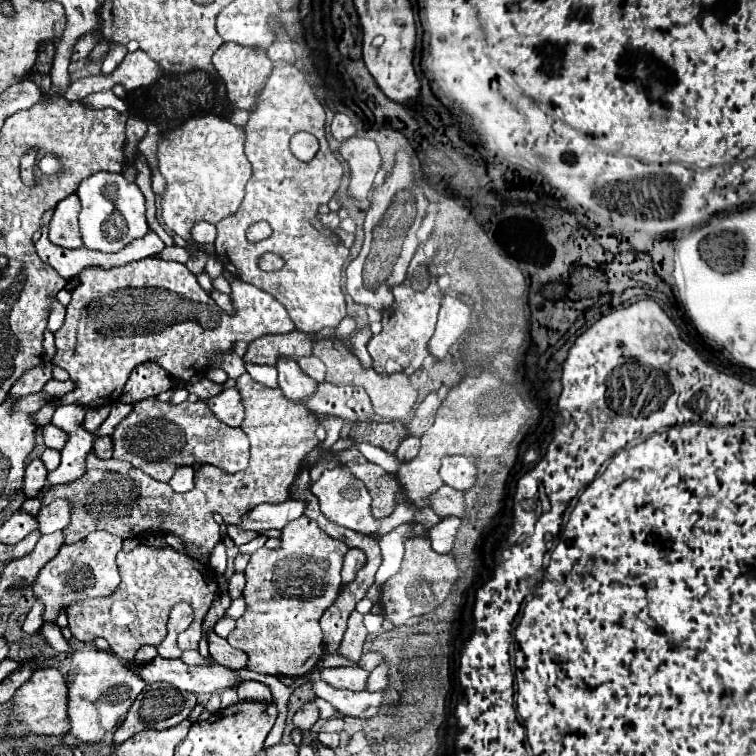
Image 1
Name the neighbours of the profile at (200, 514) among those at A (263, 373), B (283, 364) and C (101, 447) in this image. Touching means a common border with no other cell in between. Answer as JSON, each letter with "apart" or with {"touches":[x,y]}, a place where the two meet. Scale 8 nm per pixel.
{"A":{"touches":[258,382]},"B":{"touches":[285,397]},"C":{"touches":[100,457]}}

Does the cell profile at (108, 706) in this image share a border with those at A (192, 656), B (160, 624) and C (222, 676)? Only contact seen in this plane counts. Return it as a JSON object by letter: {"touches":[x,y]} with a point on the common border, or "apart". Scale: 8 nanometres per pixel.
{"A":"apart","B":{"touches":[119,656]},"C":{"touches":[134,674]}}

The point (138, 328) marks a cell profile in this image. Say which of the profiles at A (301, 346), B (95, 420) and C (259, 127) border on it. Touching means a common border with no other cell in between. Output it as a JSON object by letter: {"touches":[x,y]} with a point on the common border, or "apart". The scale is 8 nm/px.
{"A":{"touches":[273,334]},"B":{"touches":[98,406]},"C":{"touches":[271,296]}}

